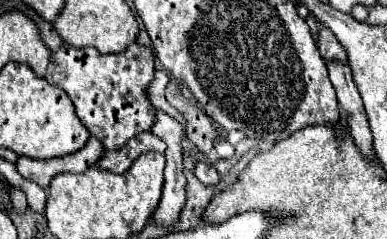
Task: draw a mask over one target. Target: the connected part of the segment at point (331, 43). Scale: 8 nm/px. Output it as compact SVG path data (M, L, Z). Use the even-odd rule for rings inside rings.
M325 28L325 30L319 32L317 46L319 46L323 58L333 58L333 60L339 60L339 62L347 62L345 48L337 42L337 38L333 36L333 32L329 28Z

